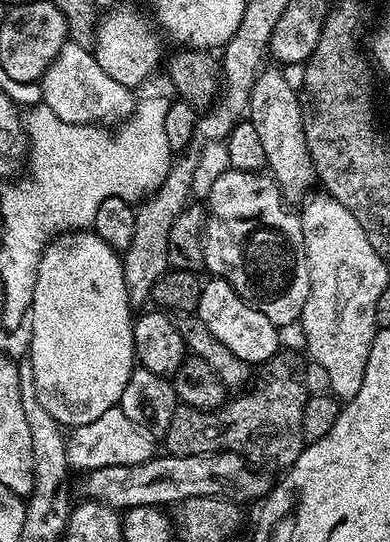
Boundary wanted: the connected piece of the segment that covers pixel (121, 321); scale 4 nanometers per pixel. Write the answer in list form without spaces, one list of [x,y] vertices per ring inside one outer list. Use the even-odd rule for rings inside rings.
[[[94,230],[68,231],[56,235],[44,247],[43,256],[39,259],[37,281],[33,289],[33,301],[29,312],[29,327],[31,323],[31,356],[29,356],[29,362],[33,369],[37,397],[41,401],[41,405],[45,405],[45,413],[49,413],[49,417],[56,419],[64,428],[74,429],[81,425],[89,425],[89,421],[97,421],[97,417],[101,417],[101,413],[109,413],[109,409],[118,407],[121,393],[125,393],[125,385],[129,385],[131,370],[137,365],[135,342],[133,341],[135,319],[133,314],[131,315],[131,310],[133,310],[133,304],[125,285],[125,273],[123,272],[123,260],[120,252],[111,248],[101,236],[95,234]]]

